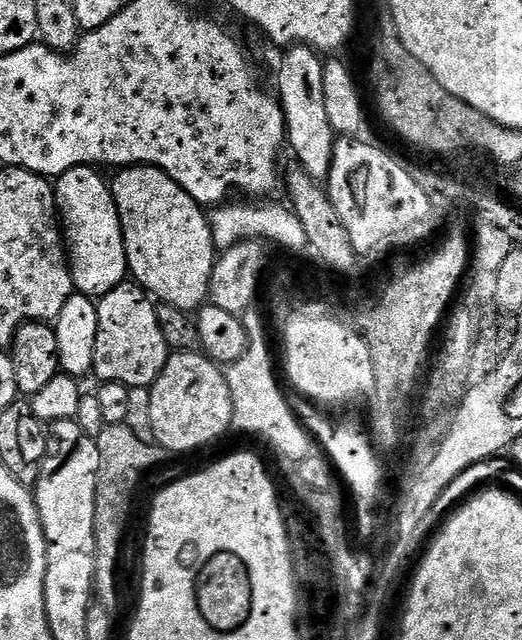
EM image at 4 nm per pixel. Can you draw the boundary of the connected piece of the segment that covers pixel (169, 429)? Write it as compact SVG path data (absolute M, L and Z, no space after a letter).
M171 351L164 370L149 389L154 443L167 453L194 452L231 431L234 411L226 372L201 351Z

